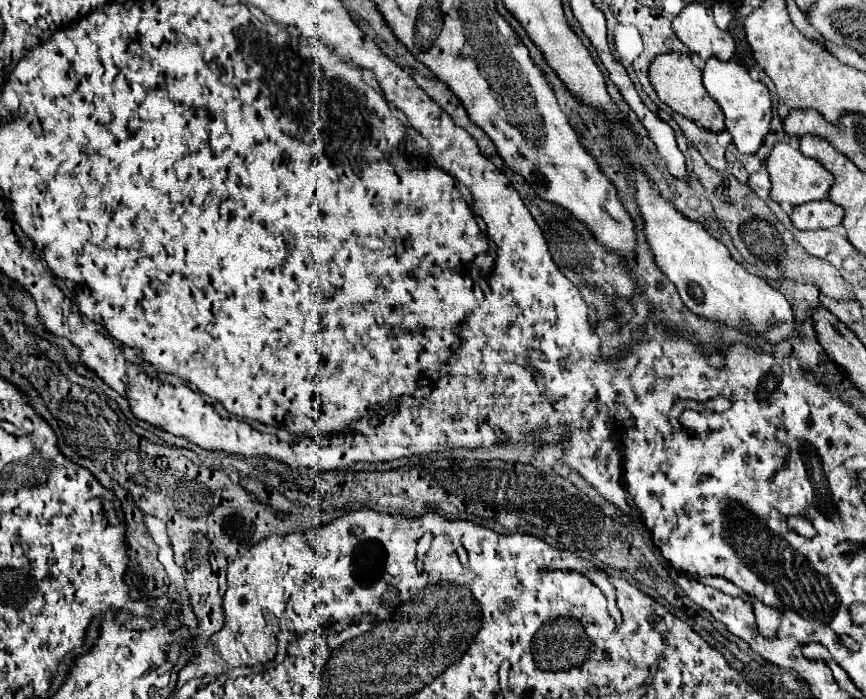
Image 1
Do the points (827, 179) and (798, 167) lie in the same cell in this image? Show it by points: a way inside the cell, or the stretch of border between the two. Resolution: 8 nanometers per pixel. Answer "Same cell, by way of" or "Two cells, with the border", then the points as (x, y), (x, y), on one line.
Same cell, by way of (812, 176)

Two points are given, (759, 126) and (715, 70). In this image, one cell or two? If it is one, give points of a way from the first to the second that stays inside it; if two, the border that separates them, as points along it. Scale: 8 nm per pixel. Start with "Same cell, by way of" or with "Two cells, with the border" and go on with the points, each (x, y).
Same cell, by way of (738, 99)

